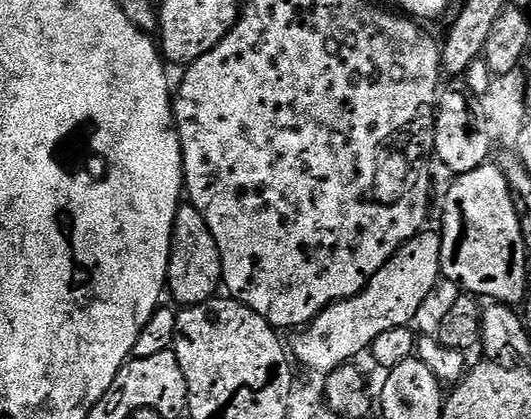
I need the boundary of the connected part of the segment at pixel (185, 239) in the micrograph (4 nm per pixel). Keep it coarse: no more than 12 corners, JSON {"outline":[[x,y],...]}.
{"outline":[[181,204],[168,248],[178,305],[215,298],[220,249],[203,215]]}

